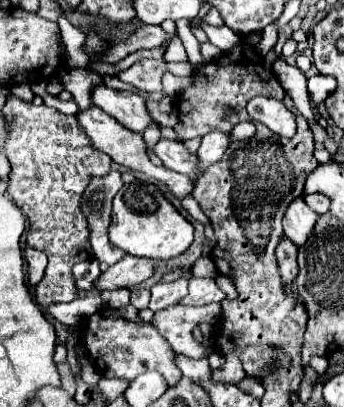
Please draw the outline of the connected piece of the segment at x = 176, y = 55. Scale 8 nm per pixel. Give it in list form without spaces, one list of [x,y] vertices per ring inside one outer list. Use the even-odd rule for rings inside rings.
[[[174,36],[174,38],[170,40],[168,50],[166,50],[166,54],[164,54],[164,60],[166,60],[166,62],[184,62],[184,60],[188,60],[186,50],[184,50],[184,44],[182,44],[182,40],[180,40],[178,36]]]

